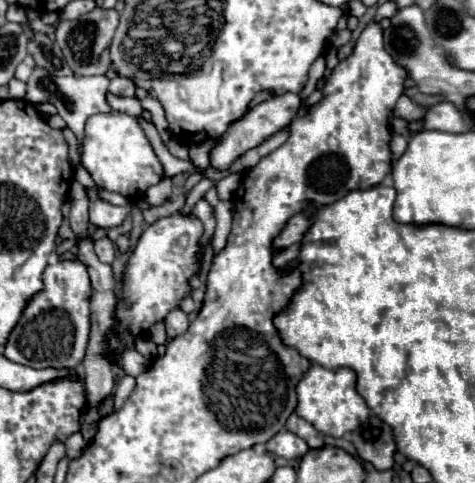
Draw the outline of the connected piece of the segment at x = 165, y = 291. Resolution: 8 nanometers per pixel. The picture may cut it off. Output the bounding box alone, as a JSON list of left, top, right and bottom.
[116,214,204,338]

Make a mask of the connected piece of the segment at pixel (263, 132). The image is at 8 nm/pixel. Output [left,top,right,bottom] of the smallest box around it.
[210,92,302,172]

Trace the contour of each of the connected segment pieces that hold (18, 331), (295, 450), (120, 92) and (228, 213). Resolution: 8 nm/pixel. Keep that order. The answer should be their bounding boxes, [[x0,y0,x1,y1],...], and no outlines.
[[4,260,90,368],[266,430,310,460],[110,76,136,96],[204,188,232,252]]

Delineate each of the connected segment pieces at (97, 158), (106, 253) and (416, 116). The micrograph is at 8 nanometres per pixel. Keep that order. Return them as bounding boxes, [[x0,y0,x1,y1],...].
[[82,112,164,198],[94,236,114,264],[394,94,422,120]]

